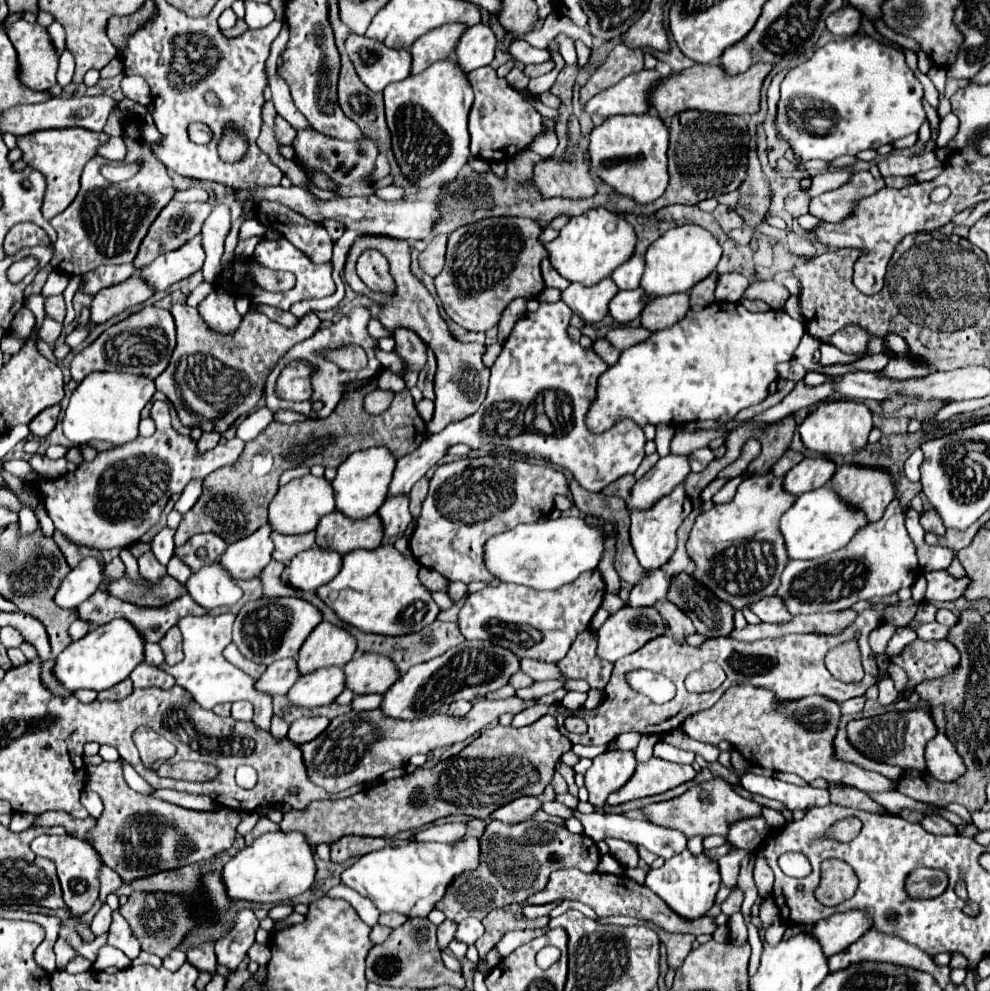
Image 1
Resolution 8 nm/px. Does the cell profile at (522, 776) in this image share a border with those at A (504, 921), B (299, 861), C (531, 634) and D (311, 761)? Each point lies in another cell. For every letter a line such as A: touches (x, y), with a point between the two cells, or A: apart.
A: apart
B: touches (301, 834)
C: apart
D: touches (488, 726)

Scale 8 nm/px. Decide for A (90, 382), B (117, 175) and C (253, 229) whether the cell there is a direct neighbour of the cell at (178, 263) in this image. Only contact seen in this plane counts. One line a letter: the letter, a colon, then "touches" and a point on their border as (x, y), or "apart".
A: apart
B: apart
C: apart

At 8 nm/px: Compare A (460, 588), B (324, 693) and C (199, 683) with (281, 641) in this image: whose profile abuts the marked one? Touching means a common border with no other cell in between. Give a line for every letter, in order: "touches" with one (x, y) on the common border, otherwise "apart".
A: apart
B: apart
C: touches (232, 626)

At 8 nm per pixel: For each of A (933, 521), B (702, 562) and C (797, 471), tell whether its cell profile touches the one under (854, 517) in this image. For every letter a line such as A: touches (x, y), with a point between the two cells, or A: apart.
A: apart
B: touches (781, 533)
C: touches (811, 490)

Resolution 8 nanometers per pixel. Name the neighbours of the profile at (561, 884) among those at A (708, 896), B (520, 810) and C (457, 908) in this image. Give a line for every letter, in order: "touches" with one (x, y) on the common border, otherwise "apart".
A: touches (669, 906)
B: apart
C: touches (558, 870)

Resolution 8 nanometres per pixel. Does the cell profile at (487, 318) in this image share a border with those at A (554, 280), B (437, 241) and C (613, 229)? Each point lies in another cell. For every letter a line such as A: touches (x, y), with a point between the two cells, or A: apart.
A: touches (540, 272)
B: touches (444, 257)
C: touches (546, 250)

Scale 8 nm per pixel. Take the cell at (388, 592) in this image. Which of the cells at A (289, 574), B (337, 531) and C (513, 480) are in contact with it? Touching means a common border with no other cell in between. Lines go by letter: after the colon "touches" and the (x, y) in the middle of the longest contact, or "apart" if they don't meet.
A: touches (333, 577)
B: touches (362, 549)
C: touches (416, 560)

